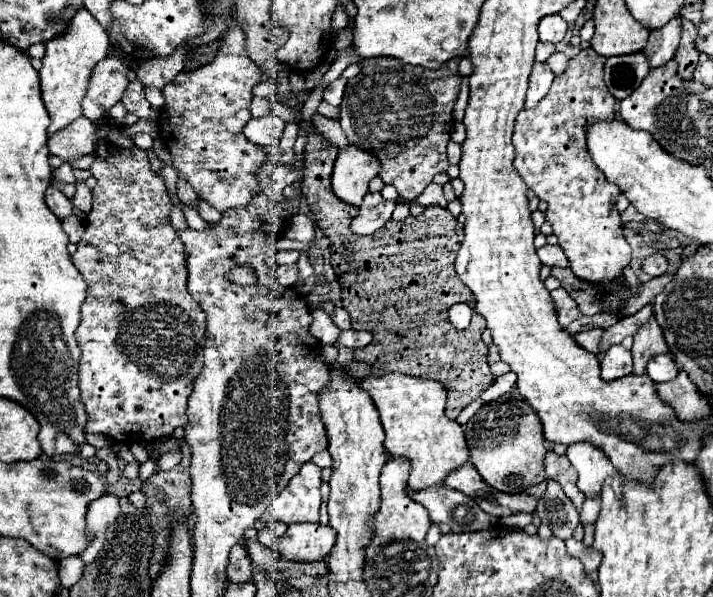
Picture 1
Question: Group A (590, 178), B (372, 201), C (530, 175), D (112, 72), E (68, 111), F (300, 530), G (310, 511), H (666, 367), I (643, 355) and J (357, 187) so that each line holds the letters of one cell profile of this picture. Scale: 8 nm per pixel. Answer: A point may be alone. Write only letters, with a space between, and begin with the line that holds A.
A C
B
D
E
F
G
H
I
J

